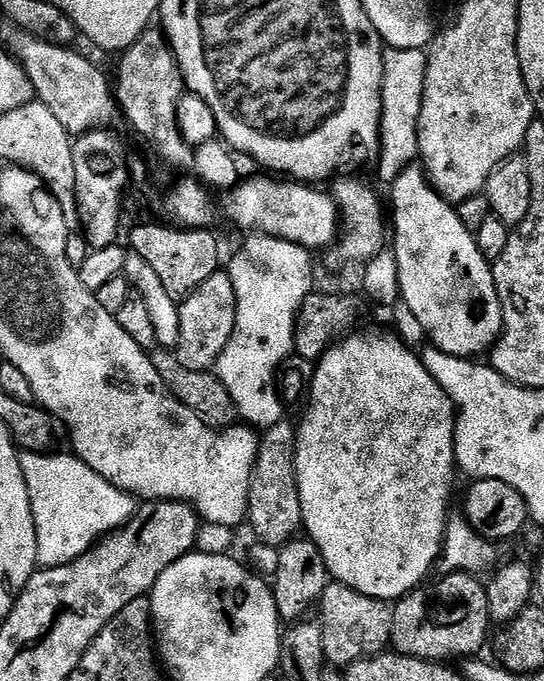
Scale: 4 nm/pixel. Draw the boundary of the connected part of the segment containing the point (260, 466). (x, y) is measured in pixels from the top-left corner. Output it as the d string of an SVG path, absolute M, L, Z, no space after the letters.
M280 420L259 437L260 449L256 455L256 465L250 482L247 523L252 524L255 539L261 544L269 544L281 549L289 540L295 540L301 531L302 502L296 481L296 429L295 423Z

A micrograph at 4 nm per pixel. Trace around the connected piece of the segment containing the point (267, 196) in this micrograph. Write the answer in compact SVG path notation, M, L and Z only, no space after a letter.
M246 178L241 179L238 184L234 188L231 189L223 198L224 200L224 212L226 215L229 216L230 219L233 220L234 223L237 224L240 228L245 228L245 233L248 234L263 234L265 236L277 236L280 240L285 240L286 242L294 242L298 246L302 246L303 248L309 250L317 250L316 248L324 248L327 246L328 243L331 242L332 239L335 241L337 239L338 233L341 231L342 228L342 221L340 219L340 213L336 207L335 199L331 195L328 195L326 192L325 194L319 192L319 187L316 186L309 186L307 183L304 182L284 182L288 184L279 184L279 179L276 178L268 178L272 180L246 180Z

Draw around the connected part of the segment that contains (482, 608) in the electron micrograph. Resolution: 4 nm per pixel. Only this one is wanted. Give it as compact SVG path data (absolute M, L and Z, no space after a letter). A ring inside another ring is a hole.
M448 572L441 580L425 583L401 596L391 605L391 651L433 662L464 662L479 657L490 640L485 585L479 575L471 572Z

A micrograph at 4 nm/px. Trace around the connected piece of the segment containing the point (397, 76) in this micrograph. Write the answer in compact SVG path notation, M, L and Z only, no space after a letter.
M384 49L384 77L382 78L382 118L380 119L380 176L385 182L398 178L417 159L418 118L422 114L422 94L426 82L428 53L425 49Z

